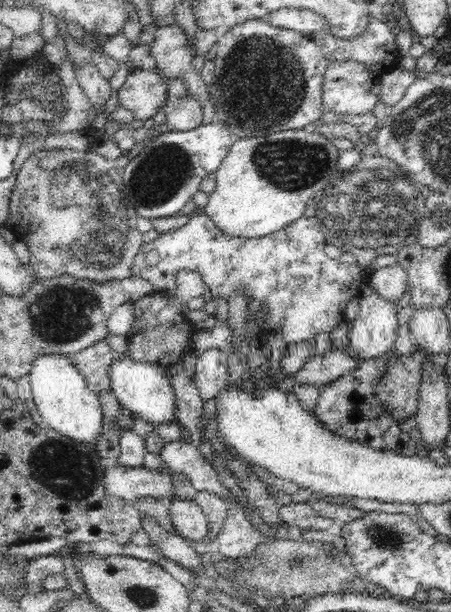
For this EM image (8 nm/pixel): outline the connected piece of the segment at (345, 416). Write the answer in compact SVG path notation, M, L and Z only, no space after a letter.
M386 355L363 361L349 374L321 387L314 415L330 431L350 440L357 440L367 447L394 451L406 456L423 454L420 442L413 441L409 437L409 433L401 431L399 422L395 422L389 412L385 411L385 408L376 401L374 387L377 385L377 381L381 381L381 376L385 375L387 361L389 359L386 359Z

